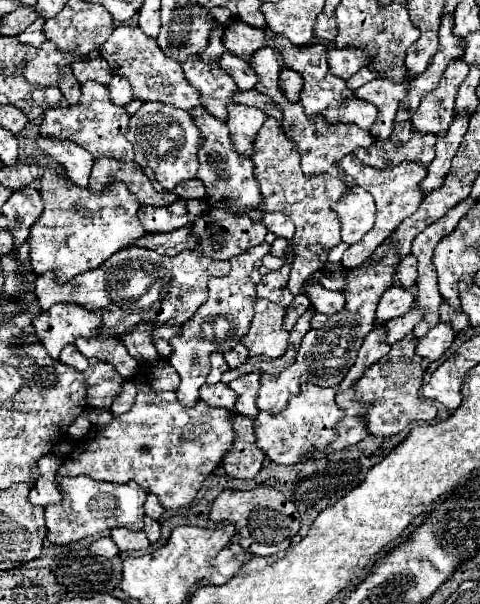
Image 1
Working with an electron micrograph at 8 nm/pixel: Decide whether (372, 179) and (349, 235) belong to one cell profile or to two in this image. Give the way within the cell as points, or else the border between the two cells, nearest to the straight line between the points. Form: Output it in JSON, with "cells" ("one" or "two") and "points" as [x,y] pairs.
{"cells":"two","points":[[350,245],[360,242],[364,234],[374,227],[377,212],[372,194],[357,186]]}

